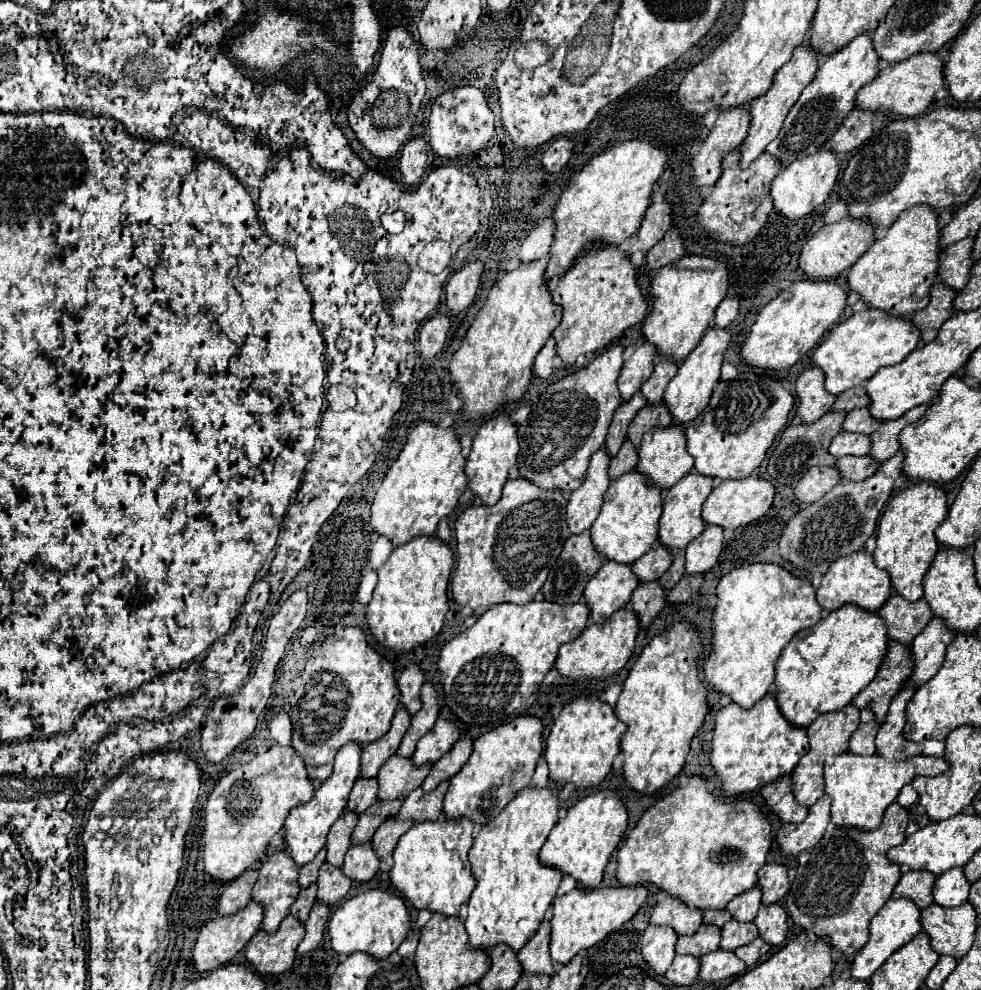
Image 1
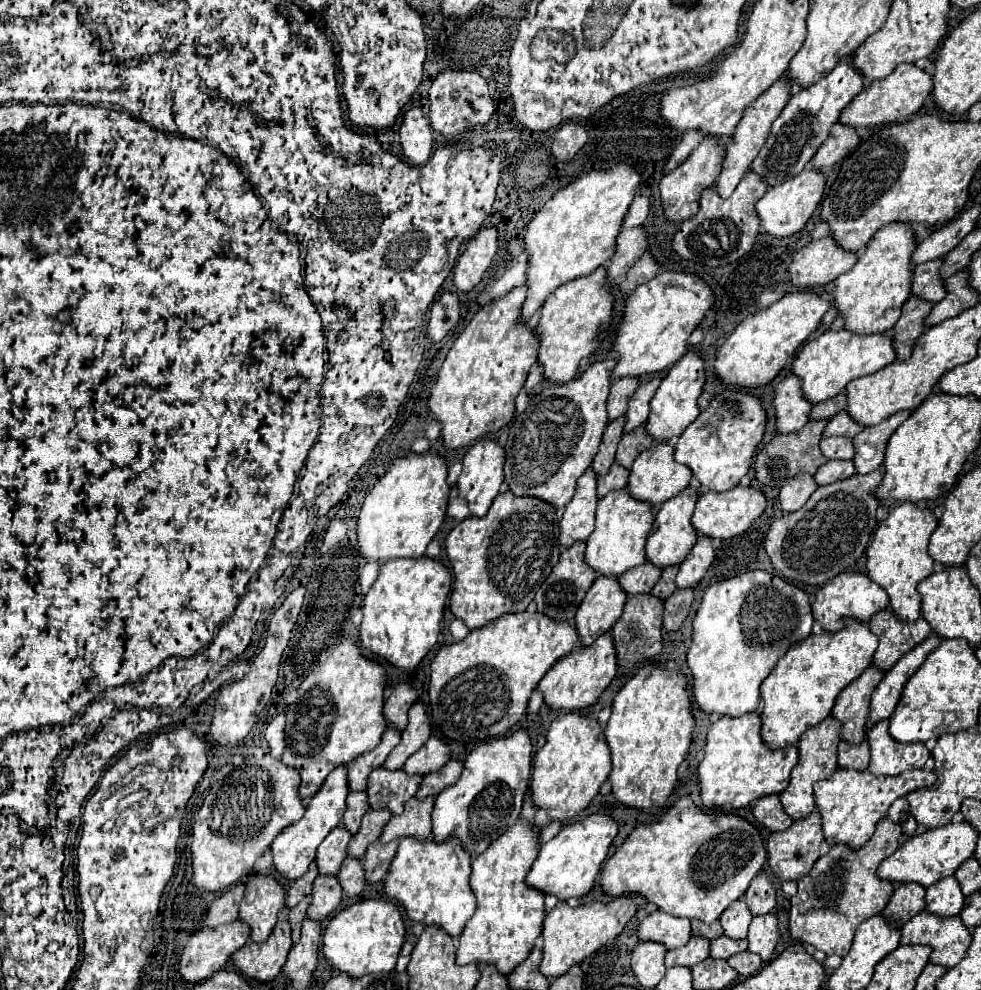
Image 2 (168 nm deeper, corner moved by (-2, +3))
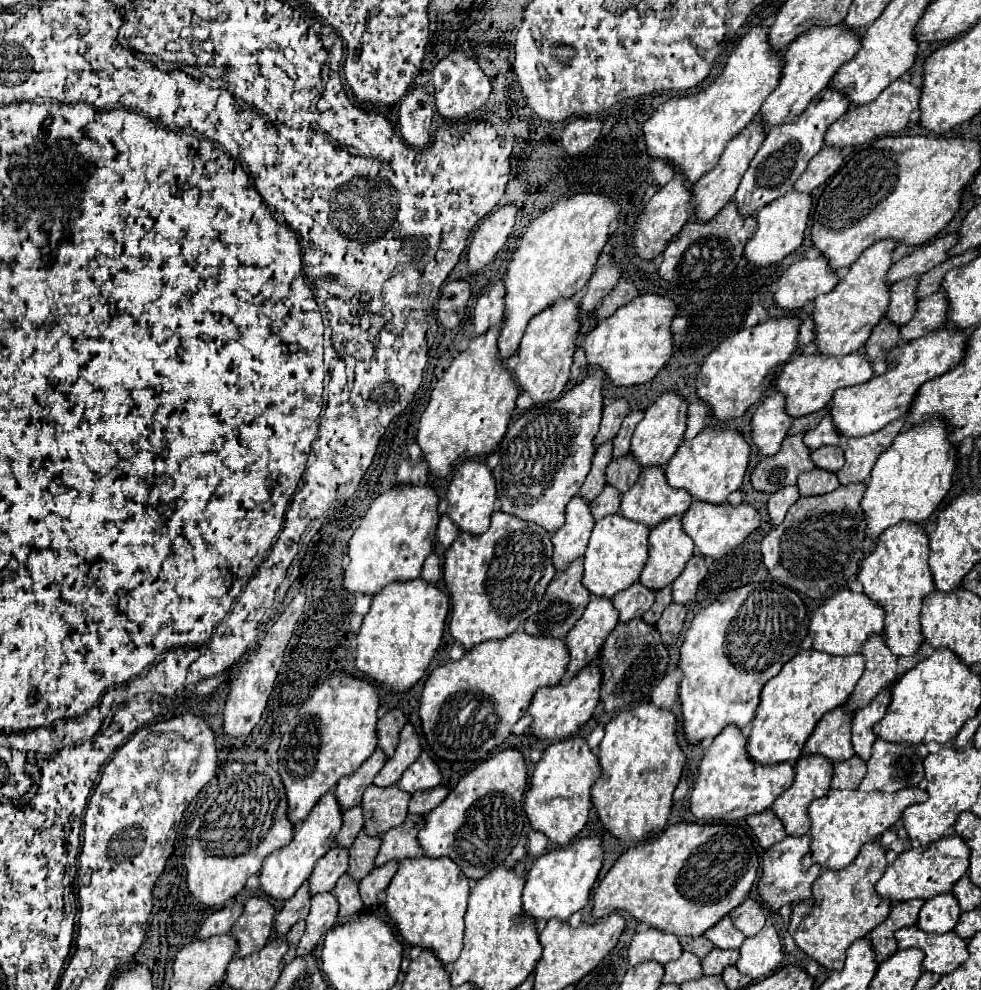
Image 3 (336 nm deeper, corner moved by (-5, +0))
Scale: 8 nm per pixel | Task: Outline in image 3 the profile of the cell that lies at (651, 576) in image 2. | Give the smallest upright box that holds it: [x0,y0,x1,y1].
[612,582,656,622]

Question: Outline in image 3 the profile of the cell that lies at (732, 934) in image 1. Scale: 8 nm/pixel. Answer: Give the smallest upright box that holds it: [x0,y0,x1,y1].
[702,948,740,974]

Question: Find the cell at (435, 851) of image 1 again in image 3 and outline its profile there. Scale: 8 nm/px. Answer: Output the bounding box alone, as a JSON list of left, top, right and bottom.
[384,858,470,964]

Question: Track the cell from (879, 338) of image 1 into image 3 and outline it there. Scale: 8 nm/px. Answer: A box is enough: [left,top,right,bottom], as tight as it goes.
[776,352,874,418]

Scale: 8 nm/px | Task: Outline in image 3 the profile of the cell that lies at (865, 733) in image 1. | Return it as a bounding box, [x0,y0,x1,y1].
[832,756,866,788]

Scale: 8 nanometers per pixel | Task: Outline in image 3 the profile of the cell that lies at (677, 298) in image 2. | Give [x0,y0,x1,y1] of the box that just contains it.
[580,294,678,386]

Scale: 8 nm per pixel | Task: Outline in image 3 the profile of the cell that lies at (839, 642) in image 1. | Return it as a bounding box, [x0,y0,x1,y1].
[746,648,864,764]

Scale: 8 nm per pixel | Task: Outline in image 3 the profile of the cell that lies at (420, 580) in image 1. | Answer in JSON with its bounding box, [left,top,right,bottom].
[356,578,450,692]

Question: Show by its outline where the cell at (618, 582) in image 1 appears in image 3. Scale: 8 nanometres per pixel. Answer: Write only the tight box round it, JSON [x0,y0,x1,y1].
[566,596,618,674]

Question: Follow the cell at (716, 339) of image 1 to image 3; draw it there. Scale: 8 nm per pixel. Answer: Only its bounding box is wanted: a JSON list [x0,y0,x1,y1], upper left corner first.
[632,392,688,466]

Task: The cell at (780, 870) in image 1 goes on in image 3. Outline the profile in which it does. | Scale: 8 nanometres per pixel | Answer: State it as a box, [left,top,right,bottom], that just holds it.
[732,898,766,936]

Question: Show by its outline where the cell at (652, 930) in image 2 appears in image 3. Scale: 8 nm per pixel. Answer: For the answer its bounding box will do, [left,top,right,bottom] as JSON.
[628,928,682,966]

